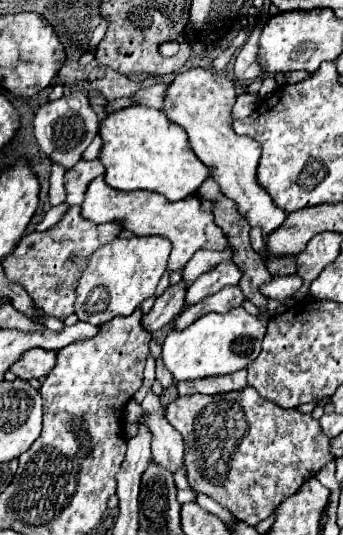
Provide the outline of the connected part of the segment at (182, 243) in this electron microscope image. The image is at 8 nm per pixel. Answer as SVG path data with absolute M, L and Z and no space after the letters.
M98 176L90 182L90 186L84 194L80 216L84 216L86 220L92 220L96 224L118 222L124 230L130 230L136 236L156 234L156 236L168 238L172 242L168 270L178 270L178 268L186 266L190 256L194 252L198 252L200 248L224 250L224 246L226 246L226 236L214 224L212 212L202 212L200 210L200 198L198 196L188 196L188 200L180 200L180 202L168 202L158 192L148 192L148 190L122 192L122 190L114 190L104 182L104 176Z

